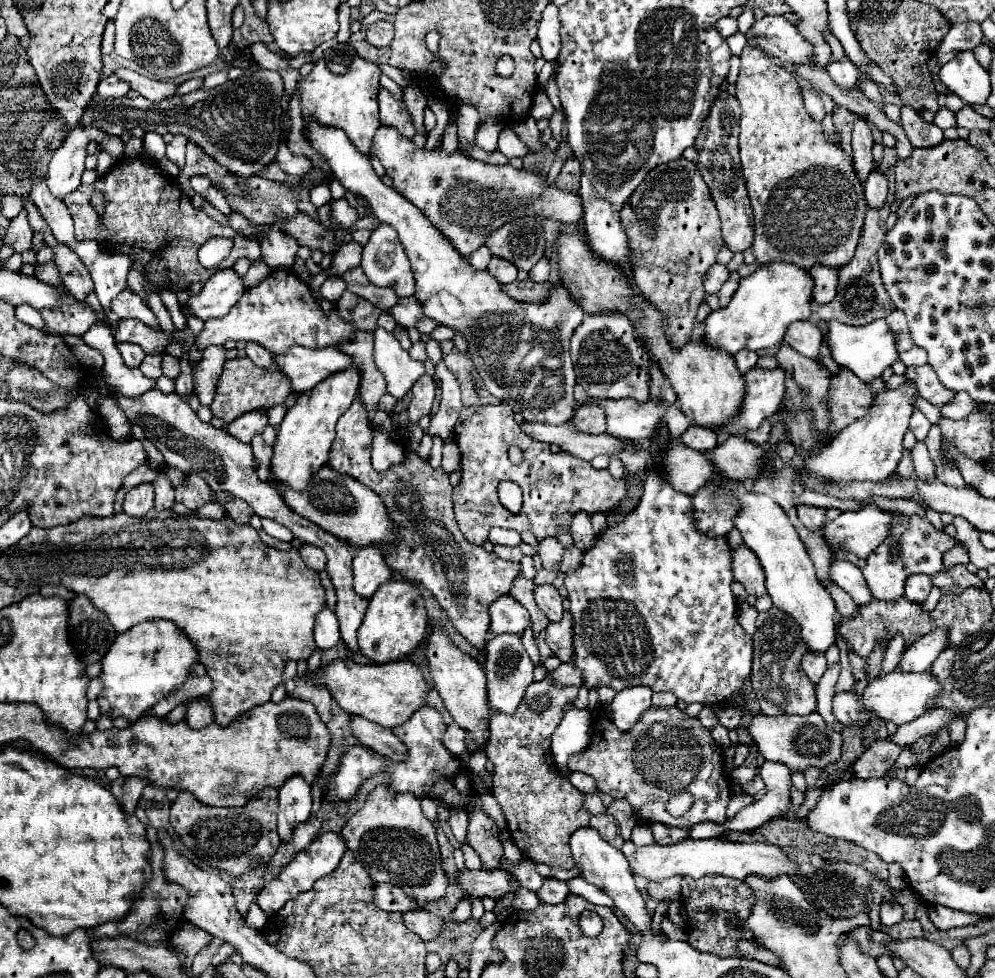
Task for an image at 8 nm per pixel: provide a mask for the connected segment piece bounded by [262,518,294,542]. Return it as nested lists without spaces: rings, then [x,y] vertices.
[[[264,518],[262,520],[262,528],[270,534],[270,536],[274,536],[274,538],[278,538],[278,540],[284,540],[284,542],[290,542],[294,536],[290,534],[290,530],[286,530],[282,524],[278,524],[278,522],[274,522],[274,520],[270,520],[270,518]]]

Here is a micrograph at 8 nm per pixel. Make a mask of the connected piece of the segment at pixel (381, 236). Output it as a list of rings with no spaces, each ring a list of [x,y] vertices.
[[[380,224],[364,246],[362,270],[372,284],[392,288],[400,298],[416,292],[410,262],[398,242],[398,234],[388,224]]]

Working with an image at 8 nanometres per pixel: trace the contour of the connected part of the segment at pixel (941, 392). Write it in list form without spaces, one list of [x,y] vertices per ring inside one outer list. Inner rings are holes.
[[[930,364],[906,368],[904,376],[916,386],[918,394],[934,406],[944,406],[944,402],[950,402],[950,398],[954,396],[954,392],[950,392],[946,386],[940,384],[940,380],[936,378]]]

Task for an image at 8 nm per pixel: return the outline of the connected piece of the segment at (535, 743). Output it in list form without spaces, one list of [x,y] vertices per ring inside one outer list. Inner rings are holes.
[[[550,674],[542,682],[532,682],[522,706],[518,706],[518,714],[506,716],[496,712],[490,716],[490,738],[486,742],[488,760],[494,764],[492,790],[504,810],[514,844],[528,860],[562,870],[574,868],[568,848],[570,834],[578,826],[588,826],[590,818],[590,812],[582,808],[582,792],[556,772],[550,754],[552,734],[564,716],[564,706],[574,702],[576,696],[578,686],[550,686]],[[542,696],[546,696],[550,704],[542,710],[532,710],[528,702]]]

